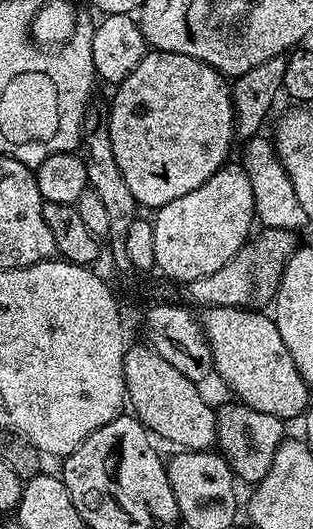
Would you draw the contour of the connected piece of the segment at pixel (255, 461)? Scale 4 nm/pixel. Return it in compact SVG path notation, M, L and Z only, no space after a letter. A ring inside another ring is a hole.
M231 400L225 406L217 405L216 412L216 446L224 455L233 475L241 483L257 484L270 470L271 461L282 441L286 438L285 419L270 416L266 412L251 410L239 401ZM244 481L244 482L243 482Z

